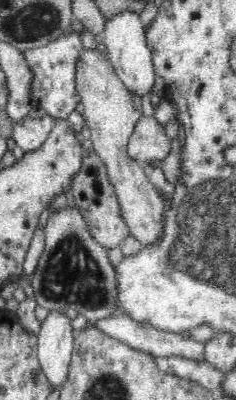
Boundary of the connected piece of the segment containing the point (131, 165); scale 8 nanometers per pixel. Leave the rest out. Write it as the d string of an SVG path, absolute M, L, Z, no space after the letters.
M83 48L77 52L77 57L75 87L79 94L79 103L84 105L83 117L94 145L92 151L105 165L109 182L118 198L120 216L126 222L129 233L143 243L143 246L157 242L161 234L164 211L168 209L168 197L156 190L156 186L143 170L143 164L127 153L127 145L135 124L143 117L142 99L130 92L119 79L104 48Z

